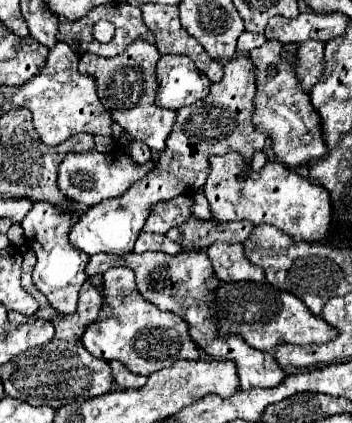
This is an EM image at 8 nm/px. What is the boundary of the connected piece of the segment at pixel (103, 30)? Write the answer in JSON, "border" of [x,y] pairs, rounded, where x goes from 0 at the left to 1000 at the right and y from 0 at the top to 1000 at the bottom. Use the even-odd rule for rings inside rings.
{"border":[[[276,52],[264,61],[264,90],[281,99],[310,99],[321,90],[321,80],[327,80],[327,71],[321,71],[321,61],[310,61],[310,52]]]}

